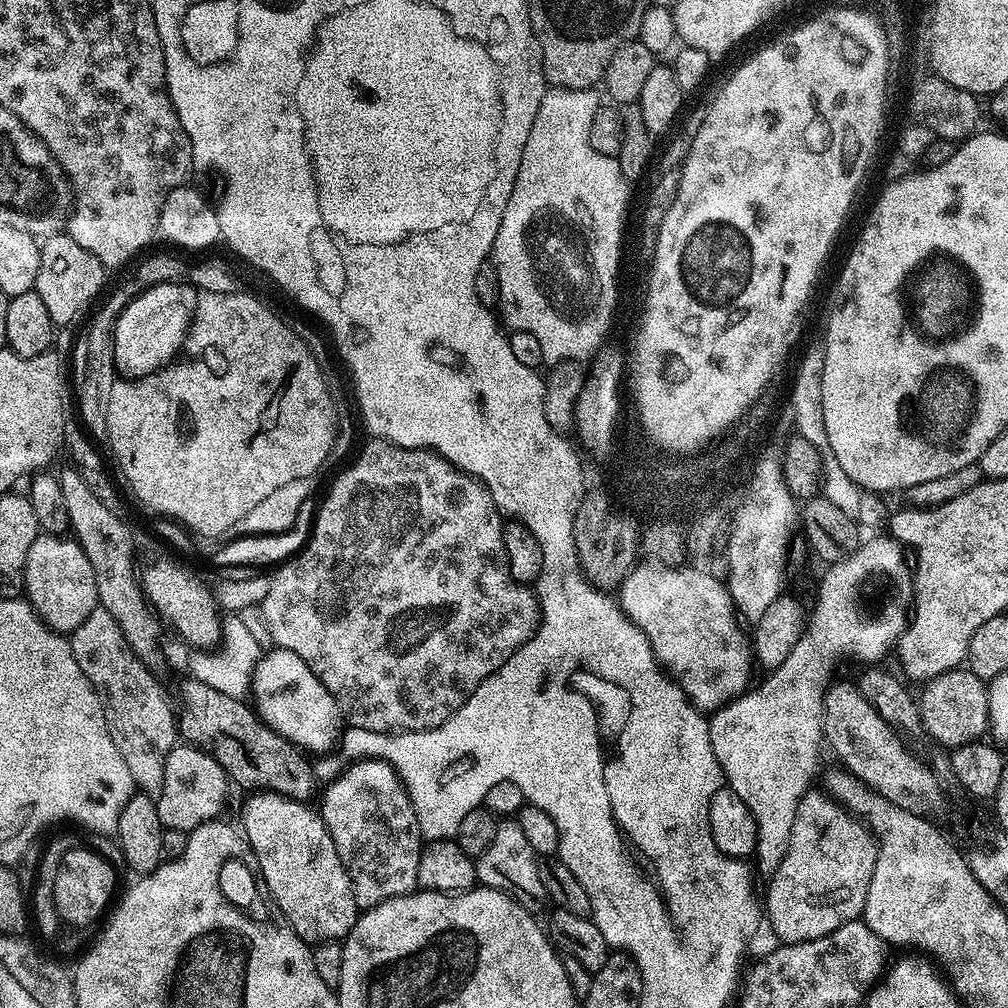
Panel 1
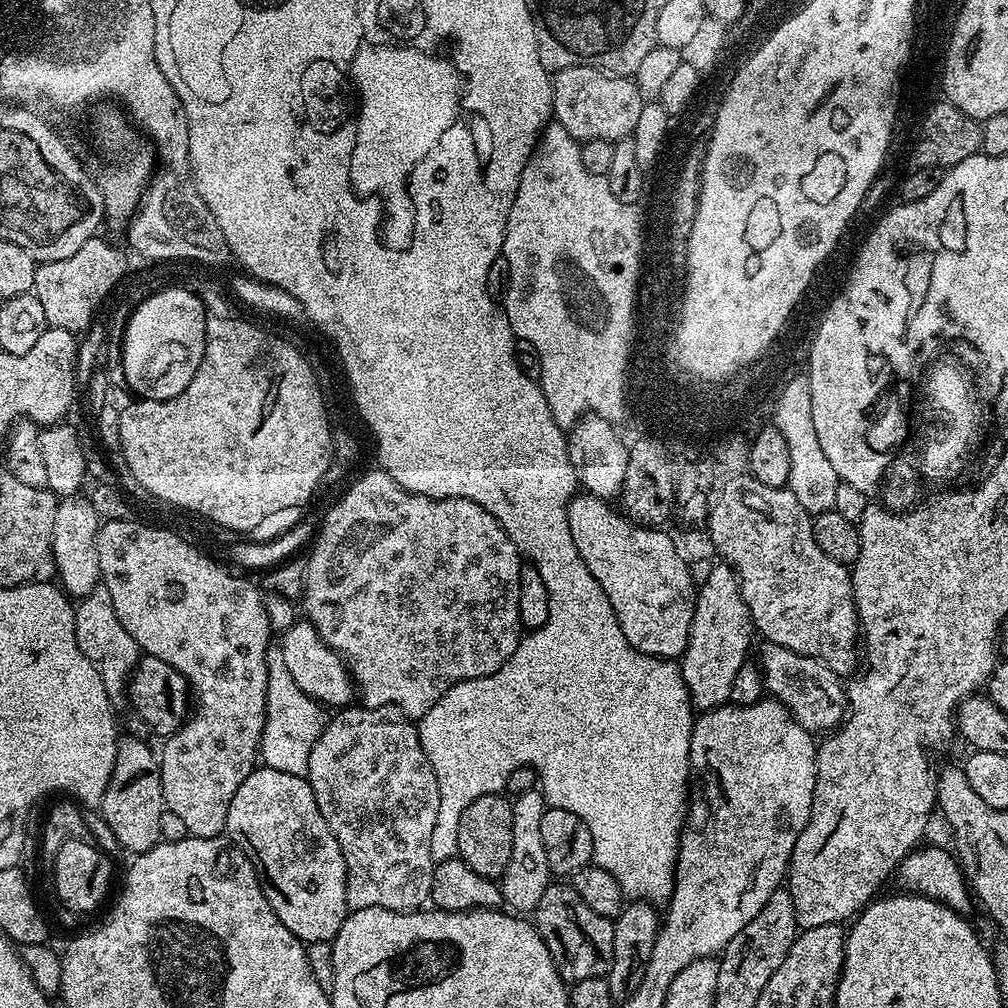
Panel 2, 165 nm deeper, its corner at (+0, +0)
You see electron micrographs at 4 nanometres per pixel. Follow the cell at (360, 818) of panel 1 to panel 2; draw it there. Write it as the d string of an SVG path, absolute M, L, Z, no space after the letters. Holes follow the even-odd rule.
M348 706L337 711L328 729L321 731L315 744L312 745L310 762L308 763L307 782L314 790L314 798L318 802L318 810L322 810L322 818L330 826L334 838L344 855L346 870L348 871L348 907L358 908L385 908L391 912L418 912L431 901L432 879L436 873L437 861L430 854L430 842L434 834L434 826L438 822L438 806L440 805L440 791L438 778L426 758L420 745L420 734L417 725L400 720L379 720L379 715L373 714L363 706Z

